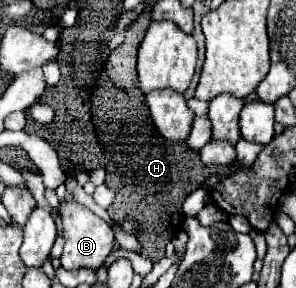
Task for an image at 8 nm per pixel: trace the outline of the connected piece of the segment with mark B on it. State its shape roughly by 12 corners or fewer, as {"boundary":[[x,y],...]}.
{"boundary":[[76,201],[60,205],[64,269],[100,269],[110,225]]}

